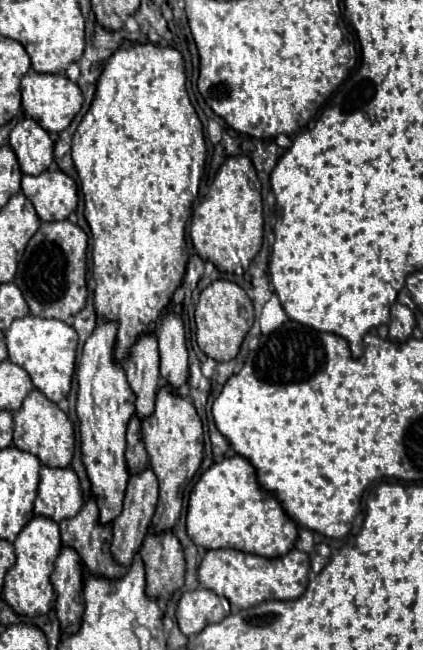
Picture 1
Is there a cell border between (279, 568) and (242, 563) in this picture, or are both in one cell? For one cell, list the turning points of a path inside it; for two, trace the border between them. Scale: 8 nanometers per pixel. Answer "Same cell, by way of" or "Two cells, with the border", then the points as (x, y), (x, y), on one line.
Same cell, by way of (277, 575), (248, 578)

